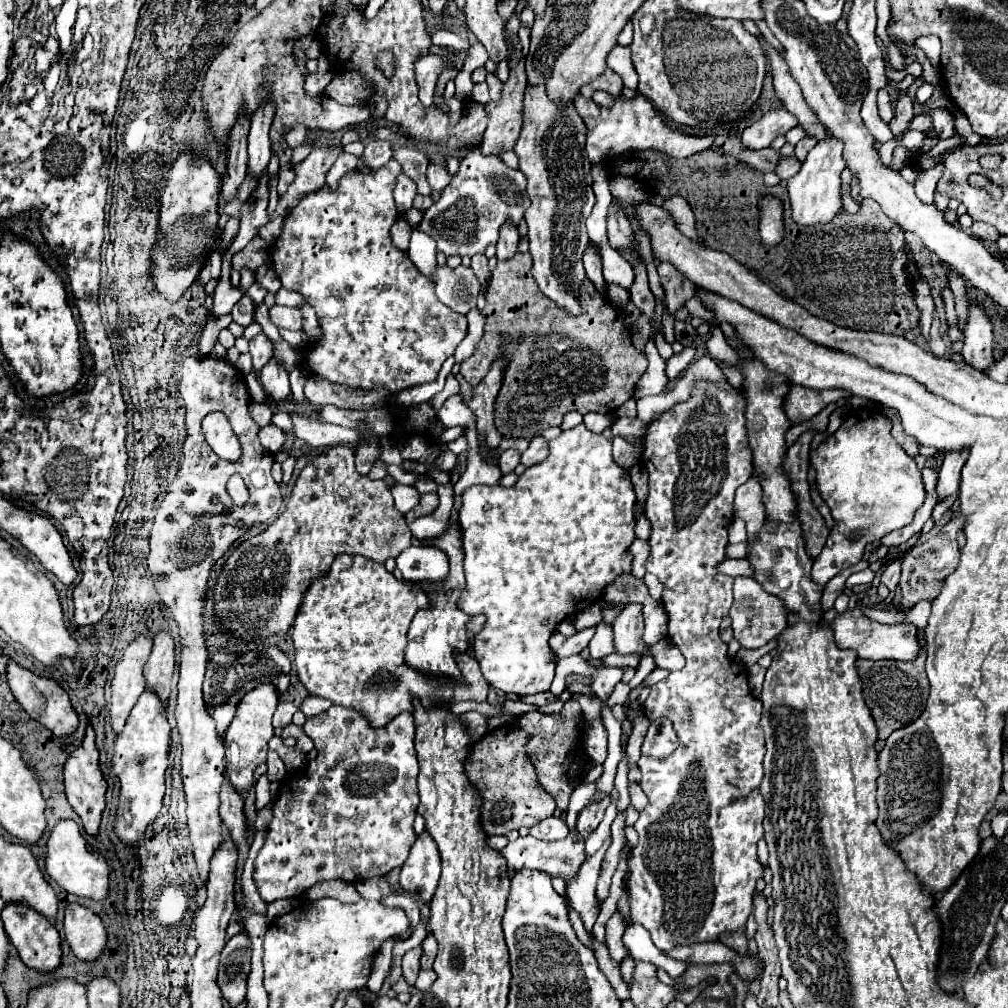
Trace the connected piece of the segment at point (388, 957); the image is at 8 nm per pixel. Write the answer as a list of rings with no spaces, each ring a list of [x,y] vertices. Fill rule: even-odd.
[[[393,937],[389,938],[381,945],[375,956],[376,958],[372,964],[373,969],[367,983],[367,988],[372,992],[378,992],[382,988],[383,982],[391,968],[393,945],[398,941],[400,940],[394,939]]]

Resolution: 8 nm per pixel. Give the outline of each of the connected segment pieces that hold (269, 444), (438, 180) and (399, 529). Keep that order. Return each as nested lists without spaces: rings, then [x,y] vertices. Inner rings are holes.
[[[265,425],[261,431],[259,431],[259,441],[263,445],[263,449],[267,449],[269,453],[277,453],[283,449],[285,441],[287,441],[287,435],[275,427],[275,425]]]
[[[429,163],[429,169],[427,169],[427,181],[429,181],[431,189],[443,191],[443,189],[449,185],[451,175],[449,175],[449,171],[447,171],[445,165],[441,165],[441,163]]]
[[[335,445],[313,459],[299,475],[285,513],[257,537],[233,549],[221,569],[215,611],[221,625],[243,641],[283,635],[291,629],[309,583],[323,577],[339,553],[357,553],[383,563],[411,545],[411,531],[393,507],[389,485],[361,477],[353,465],[353,449]]]

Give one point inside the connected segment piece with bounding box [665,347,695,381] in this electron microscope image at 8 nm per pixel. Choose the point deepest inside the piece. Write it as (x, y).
(679, 362)

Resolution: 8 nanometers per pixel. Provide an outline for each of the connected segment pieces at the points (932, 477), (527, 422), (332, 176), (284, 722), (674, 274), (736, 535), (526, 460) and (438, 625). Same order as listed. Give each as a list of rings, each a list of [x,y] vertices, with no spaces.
[[[925,467],[921,470],[921,474],[925,485],[926,495],[928,496],[936,487],[938,470]]]
[[[517,253],[517,257],[511,257],[507,261],[499,261],[497,267],[491,273],[489,287],[485,291],[485,307],[481,309],[481,315],[485,317],[485,335],[475,347],[475,353],[461,363],[461,375],[471,383],[477,385],[481,377],[489,371],[489,365],[495,357],[505,351],[509,365],[505,371],[505,381],[501,387],[501,393],[497,397],[497,429],[507,439],[531,439],[535,431],[547,429],[553,425],[561,425],[561,419],[567,411],[579,411],[579,413],[601,413],[611,415],[617,411],[627,399],[633,397],[637,381],[647,371],[647,357],[645,353],[637,351],[631,341],[631,329],[625,321],[625,315],[615,309],[607,301],[607,283],[603,291],[599,291],[589,279],[583,281],[577,289],[573,289],[575,299],[581,305],[581,315],[573,317],[559,305],[553,305],[549,297],[545,297],[531,275],[531,255],[529,253]]]
[[[341,153],[339,159],[333,163],[333,167],[331,167],[329,173],[327,173],[327,185],[329,185],[331,189],[337,189],[339,179],[341,179],[345,173],[353,171],[353,169],[357,167],[357,163],[359,163],[359,157],[355,157],[355,155],[351,153]]]
[[[280,702],[272,718],[274,728],[286,727],[292,723],[293,714],[298,710],[292,703]]]
[[[659,263],[657,265],[661,285],[665,289],[665,303],[671,313],[675,313],[689,297],[695,295],[695,283],[689,281],[685,275],[681,275],[671,263]]]
[[[735,521],[729,529],[729,543],[747,543],[747,533],[745,533],[745,525],[743,521]]]
[[[533,437],[527,451],[521,455],[521,463],[525,467],[533,467],[537,463],[541,463],[545,457],[549,455],[549,447],[547,447],[547,441],[543,437]]]
[[[449,521],[447,529],[443,535],[435,539],[425,539],[425,545],[437,547],[447,553],[449,557],[449,575],[445,581],[431,583],[431,593],[429,597],[429,609],[419,609],[417,615],[411,621],[411,627],[407,631],[407,655],[405,663],[409,669],[417,669],[425,675],[433,677],[449,677],[457,681],[461,677],[461,671],[455,661],[455,653],[465,653],[469,647],[467,641],[467,629],[465,623],[469,621],[467,613],[461,613],[457,607],[457,597],[461,595],[461,589],[465,587],[465,577],[463,577],[463,547],[461,547],[461,527],[457,521]]]

